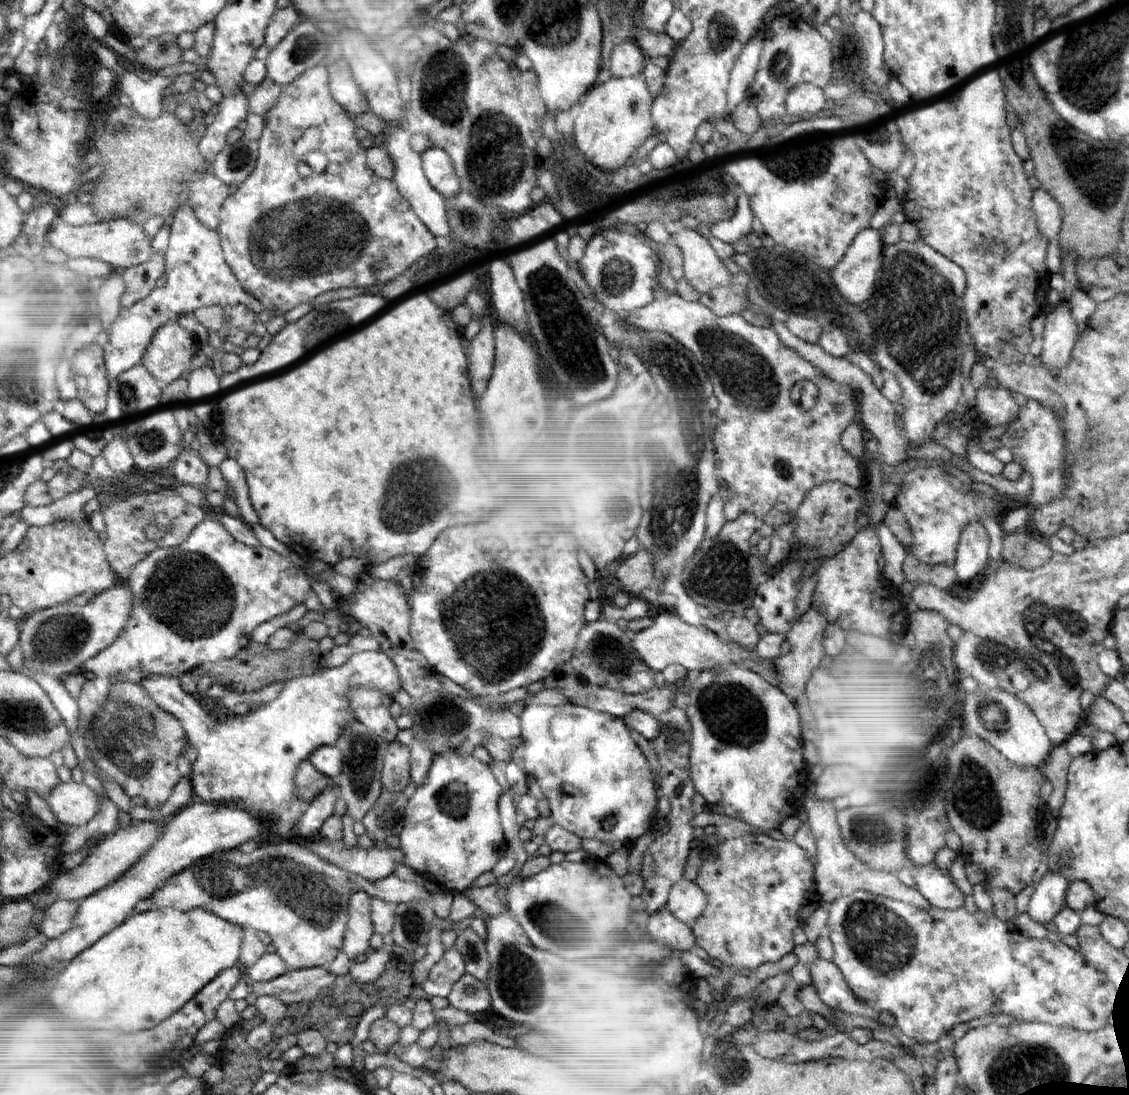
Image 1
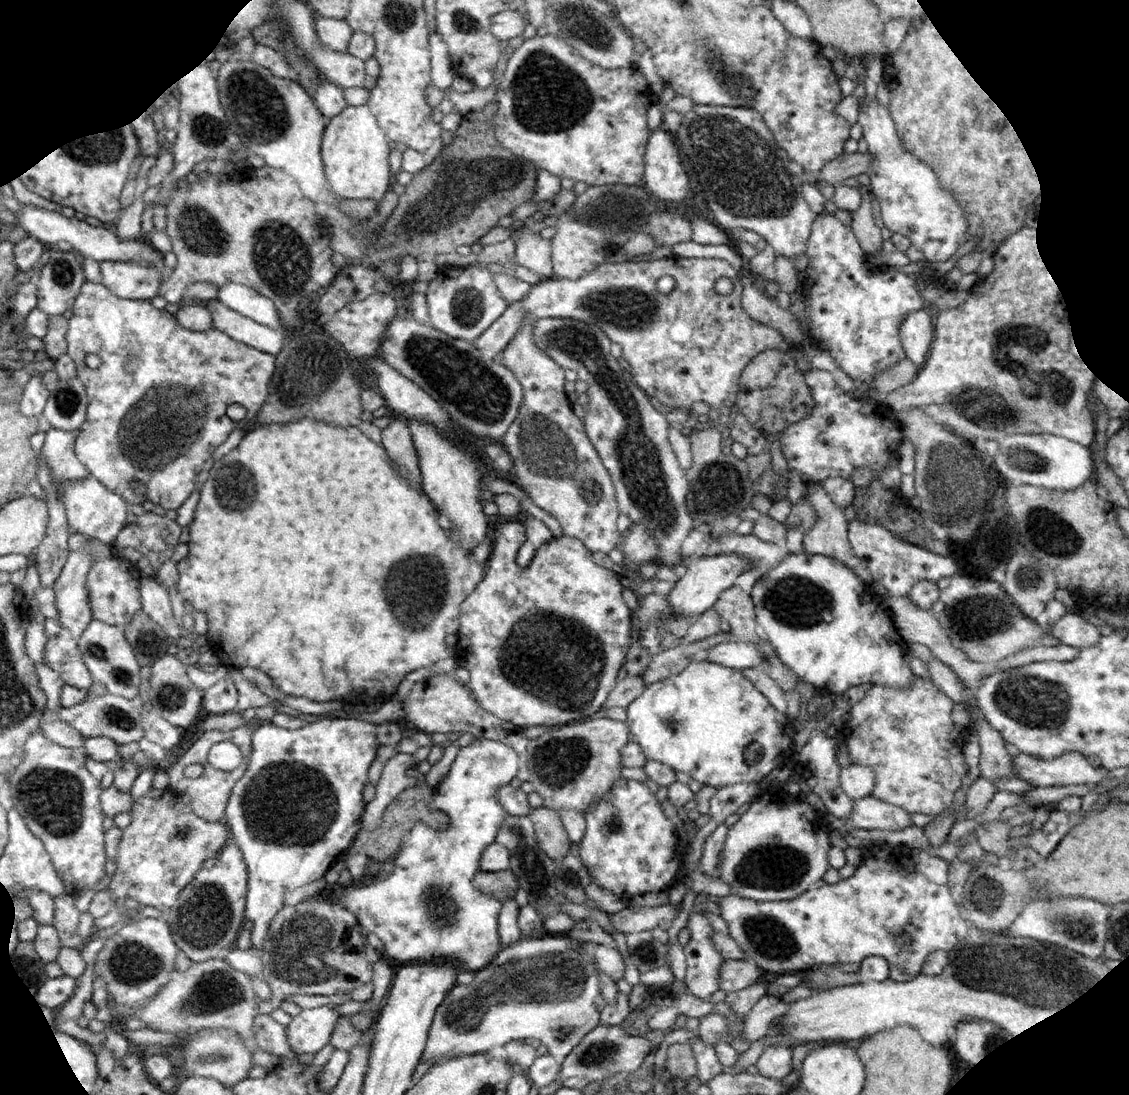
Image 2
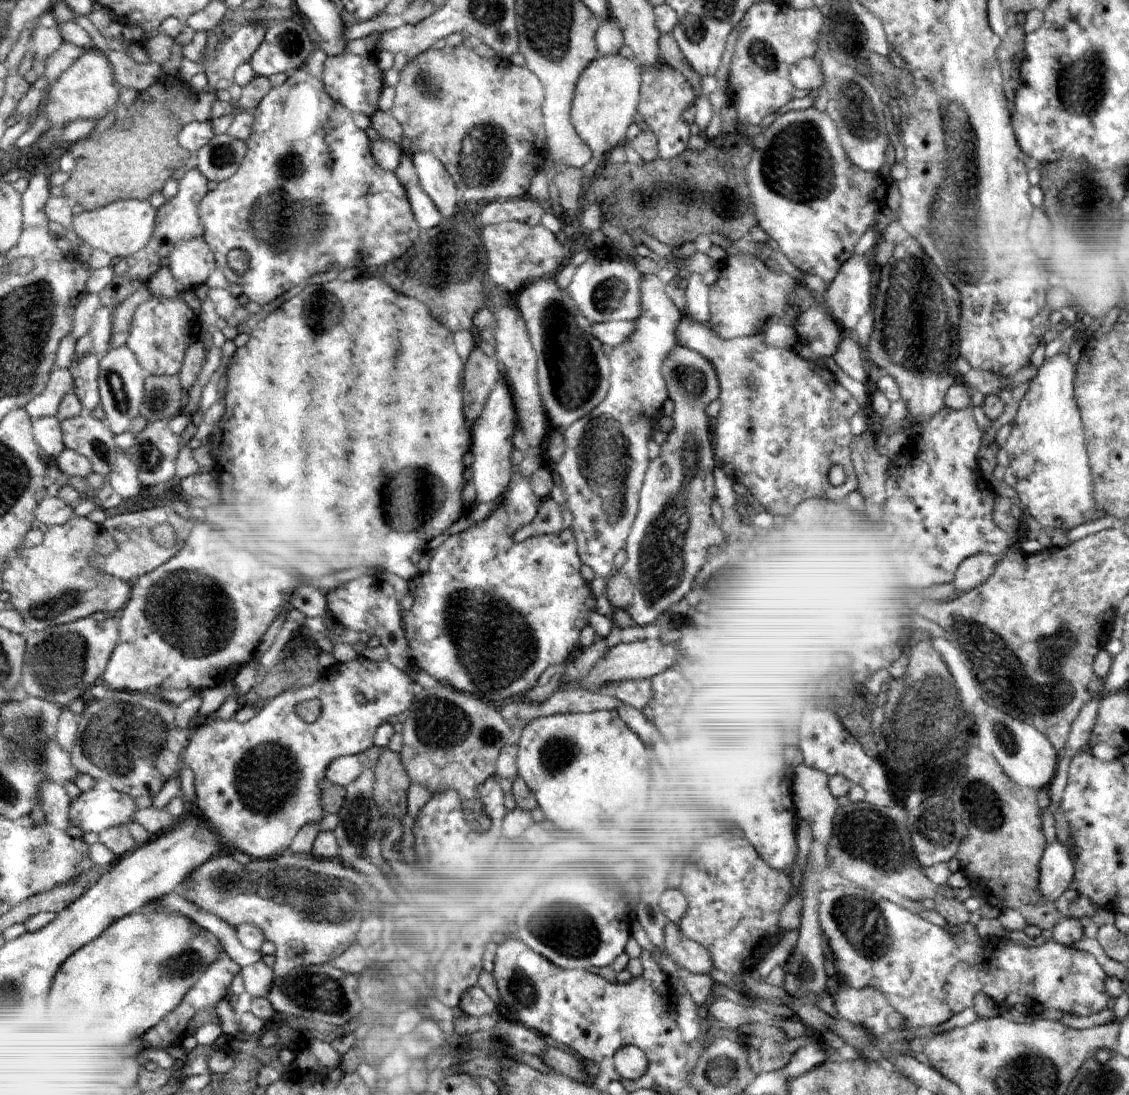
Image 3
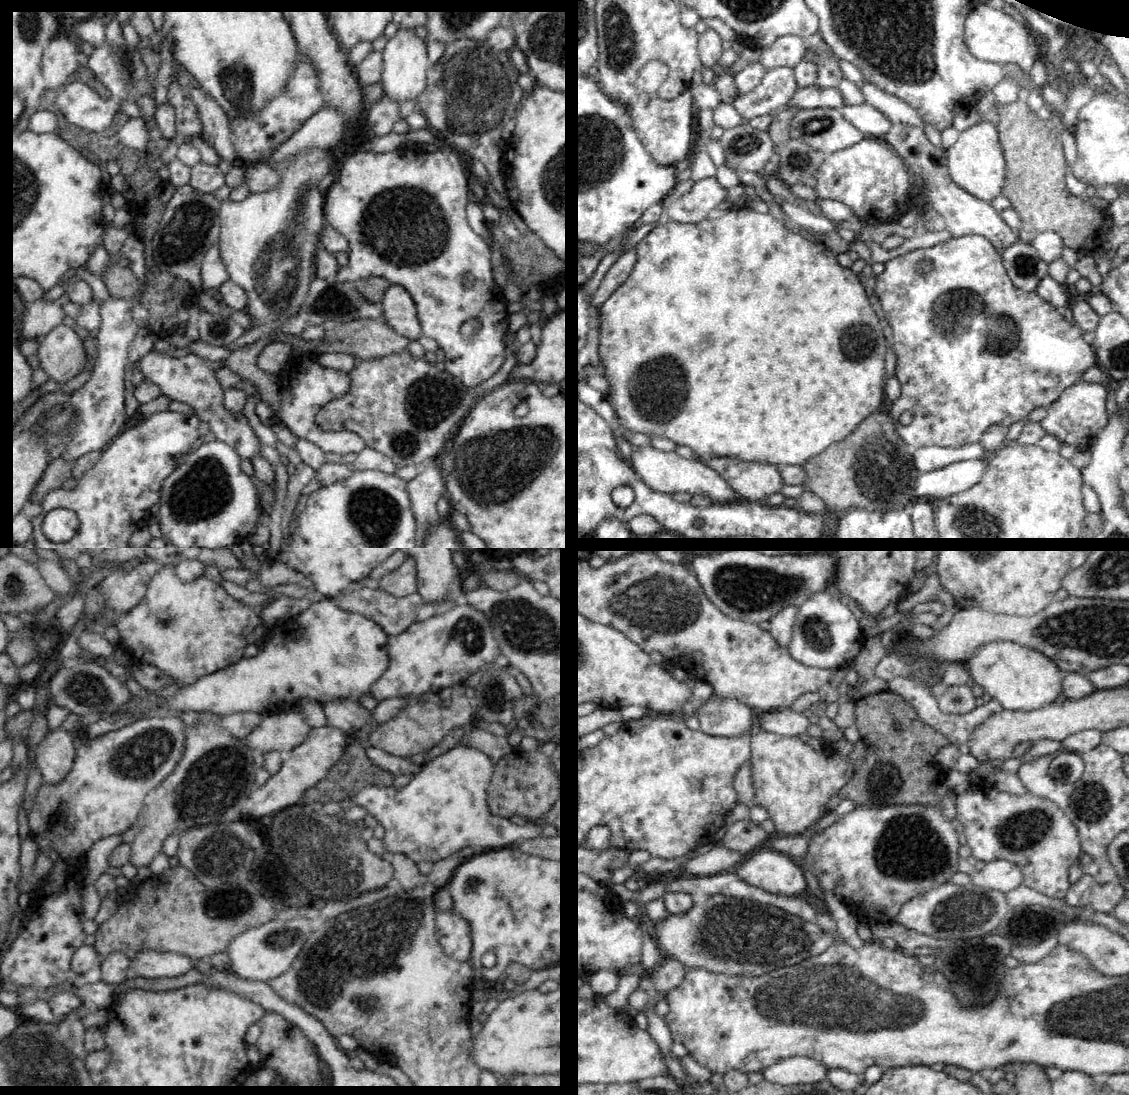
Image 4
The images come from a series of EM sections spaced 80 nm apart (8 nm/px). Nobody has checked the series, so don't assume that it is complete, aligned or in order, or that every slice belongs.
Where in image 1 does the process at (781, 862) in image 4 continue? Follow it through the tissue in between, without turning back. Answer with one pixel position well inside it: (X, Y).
(854, 276)

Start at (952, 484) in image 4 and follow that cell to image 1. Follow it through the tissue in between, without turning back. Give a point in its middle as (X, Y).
(441, 170)

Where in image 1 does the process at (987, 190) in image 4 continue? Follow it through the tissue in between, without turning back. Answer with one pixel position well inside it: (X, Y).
(122, 245)

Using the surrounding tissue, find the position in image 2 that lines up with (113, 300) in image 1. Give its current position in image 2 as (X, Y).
(42, 582)

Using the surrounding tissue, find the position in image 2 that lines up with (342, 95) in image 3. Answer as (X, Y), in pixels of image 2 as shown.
(130, 291)

